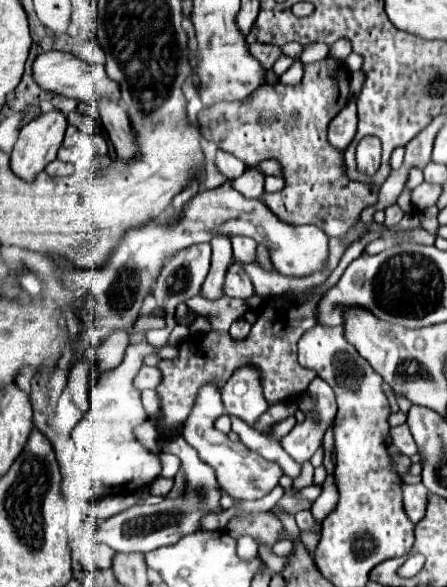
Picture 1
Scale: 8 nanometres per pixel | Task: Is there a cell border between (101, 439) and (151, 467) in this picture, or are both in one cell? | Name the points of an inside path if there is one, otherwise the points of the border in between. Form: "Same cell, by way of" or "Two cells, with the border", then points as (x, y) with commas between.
Same cell, by way of (125, 454)

